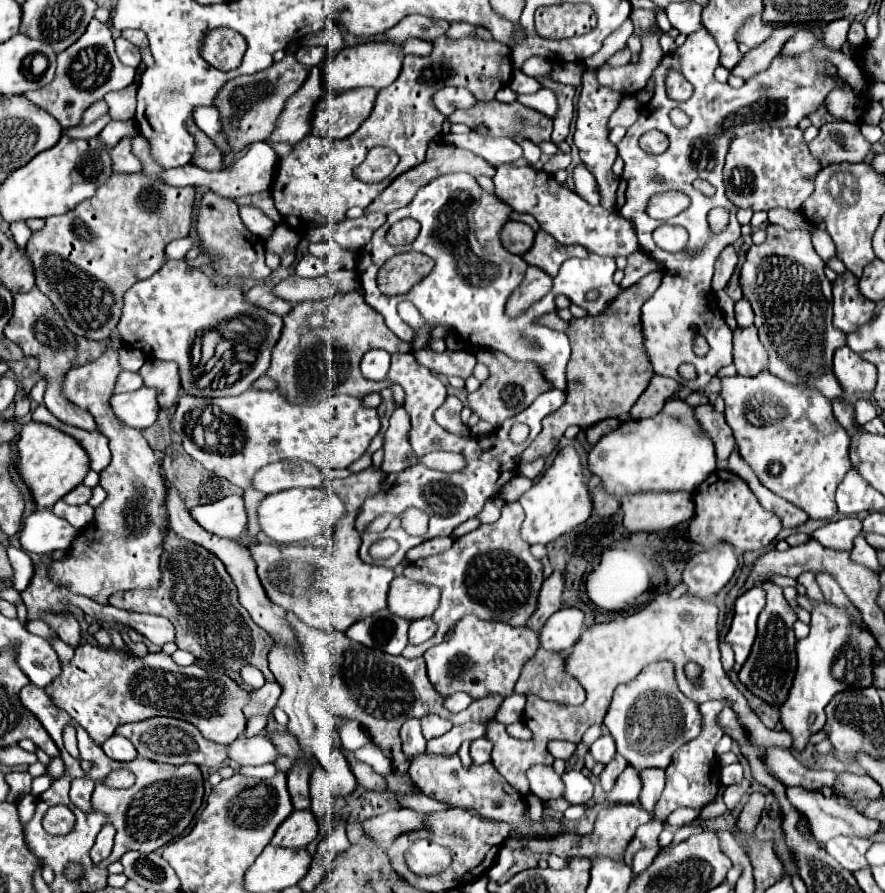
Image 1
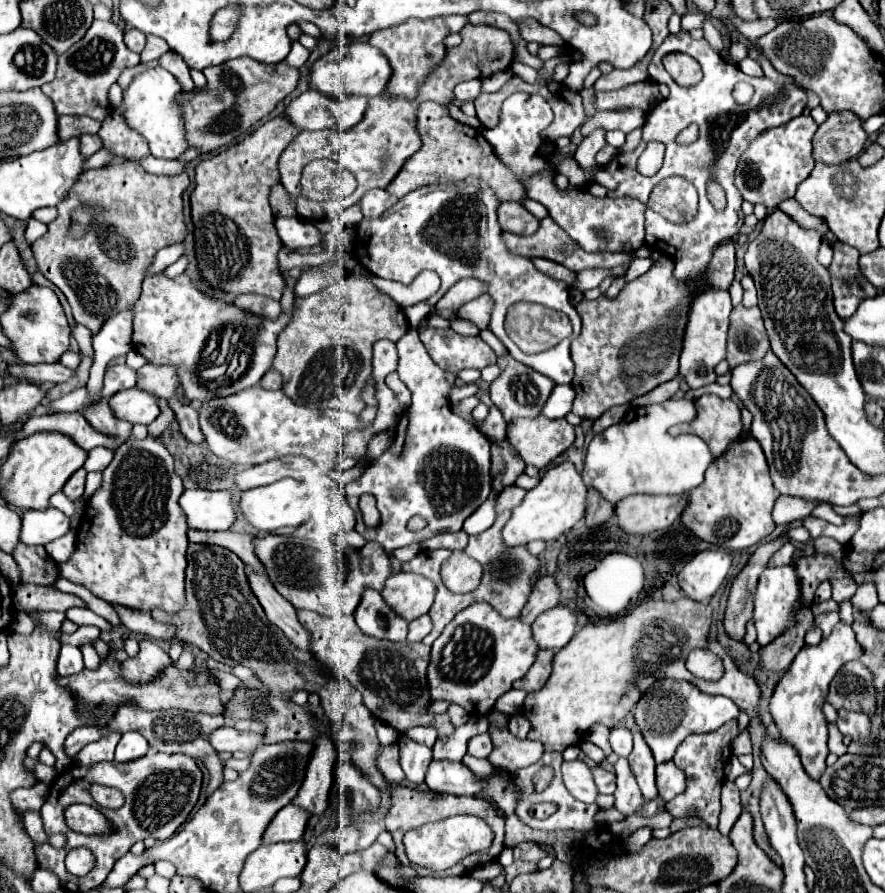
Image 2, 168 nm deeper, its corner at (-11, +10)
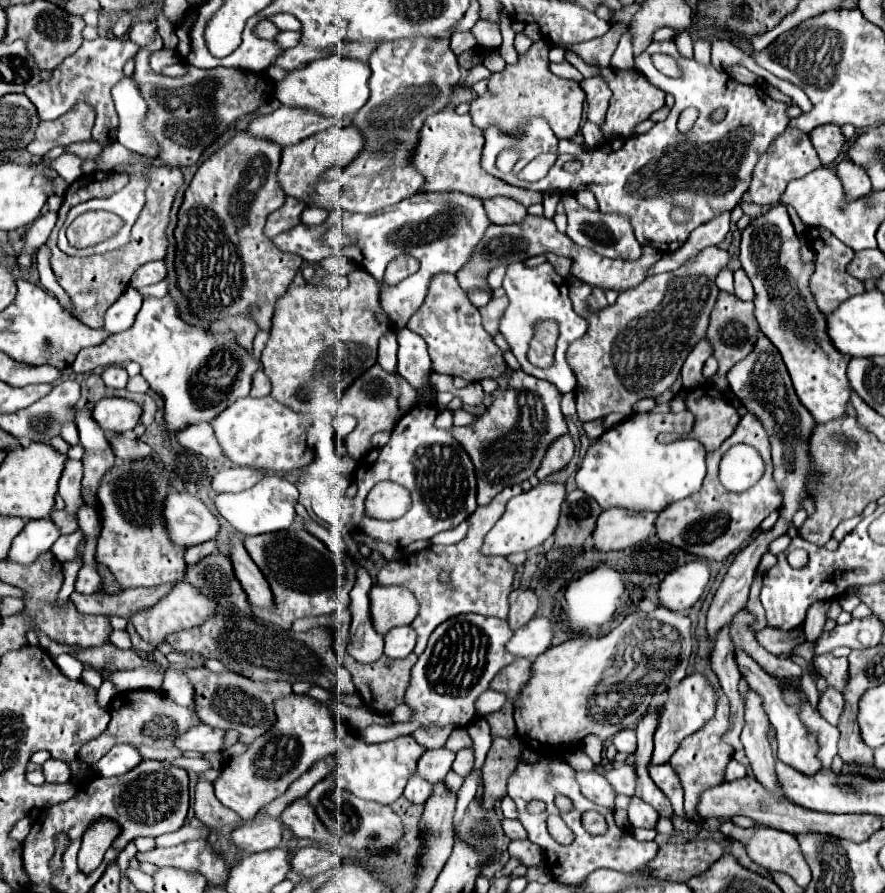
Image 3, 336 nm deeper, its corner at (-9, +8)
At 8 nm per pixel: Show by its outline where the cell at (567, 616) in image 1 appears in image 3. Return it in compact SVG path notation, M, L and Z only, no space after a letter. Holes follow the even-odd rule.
M533 618L529 624L515 630L511 640L505 644L505 650L509 650L509 654L513 656L535 660L551 646L551 638L551 622L547 618Z

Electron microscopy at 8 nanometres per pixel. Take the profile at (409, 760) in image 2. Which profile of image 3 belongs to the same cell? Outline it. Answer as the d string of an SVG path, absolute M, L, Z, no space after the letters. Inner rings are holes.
M413 774L411 780L409 780L409 784L405 786L403 796L407 800L415 802L415 804L425 804L427 798L429 798L429 794L431 794L431 788L433 788L433 784L429 784L427 780L423 780L417 774Z

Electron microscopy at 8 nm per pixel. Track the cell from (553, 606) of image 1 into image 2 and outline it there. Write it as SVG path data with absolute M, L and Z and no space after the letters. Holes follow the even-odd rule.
M555 576L539 578L533 592L531 592L531 598L527 600L527 604L525 604L523 612L521 612L521 620L527 622L527 624L533 624L539 614L543 614L545 610L559 604L559 594L561 592L559 592Z

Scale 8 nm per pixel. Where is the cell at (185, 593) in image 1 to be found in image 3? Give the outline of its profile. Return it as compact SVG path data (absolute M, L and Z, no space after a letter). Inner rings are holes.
M225 554L207 556L203 562L195 564L193 570L187 570L187 580L201 592L215 596L215 600L219 602L219 612L199 628L167 636L167 644L171 644L177 652L199 652L207 658L223 662L231 672L243 674L253 680L309 680L311 684L339 692L353 690L351 674L339 664L333 652L333 630L317 628L295 634L275 624L253 618L251 604L247 602L247 596L237 582L233 566Z

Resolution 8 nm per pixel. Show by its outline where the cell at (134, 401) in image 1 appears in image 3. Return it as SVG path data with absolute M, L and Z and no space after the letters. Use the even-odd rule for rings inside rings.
M103 398L93 408L93 420L109 434L123 434L141 422L141 406L125 398Z

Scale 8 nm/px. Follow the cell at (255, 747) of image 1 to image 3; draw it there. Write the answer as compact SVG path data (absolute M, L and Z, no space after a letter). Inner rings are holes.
M197 724L193 726L193 730L177 736L177 742L175 746L181 750L181 752L189 752L189 750L195 750L195 752L219 752L221 746L223 746L223 730L217 730L217 728L211 728L211 726L205 726L205 724Z

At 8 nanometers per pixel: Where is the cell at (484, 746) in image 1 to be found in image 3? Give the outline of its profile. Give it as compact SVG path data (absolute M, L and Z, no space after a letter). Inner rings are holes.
M463 748L463 750L457 752L453 770L461 776L467 776L473 770L473 748Z

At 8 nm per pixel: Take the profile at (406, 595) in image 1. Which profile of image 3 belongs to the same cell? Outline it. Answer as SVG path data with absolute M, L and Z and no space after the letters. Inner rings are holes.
M373 586L369 592L369 614L379 634L395 626L405 626L415 620L419 604L407 588L401 586Z

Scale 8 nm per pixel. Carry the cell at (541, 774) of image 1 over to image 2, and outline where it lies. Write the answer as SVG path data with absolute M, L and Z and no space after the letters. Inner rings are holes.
M581 760L563 762L561 772L563 772L563 784L571 792L571 796L575 796L577 800L583 800L587 804L595 802L597 786L595 786L591 770L585 762L581 762Z

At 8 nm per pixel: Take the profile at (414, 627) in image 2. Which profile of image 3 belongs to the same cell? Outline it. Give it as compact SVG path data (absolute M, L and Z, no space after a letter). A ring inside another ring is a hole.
M397 626L385 634L385 654L389 658L407 658L409 652L415 648L415 630L411 626Z

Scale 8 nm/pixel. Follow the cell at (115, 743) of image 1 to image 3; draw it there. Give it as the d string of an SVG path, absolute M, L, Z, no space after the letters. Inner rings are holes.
M123 744L123 746L115 746L111 748L95 766L95 772L103 778L111 778L111 776L121 776L129 770L133 770L143 758L139 756L139 752L129 746L129 744Z

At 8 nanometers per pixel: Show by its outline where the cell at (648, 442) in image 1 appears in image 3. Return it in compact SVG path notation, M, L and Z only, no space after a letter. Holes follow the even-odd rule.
M647 412L647 414L633 414L617 428L605 432L585 454L581 468L577 470L575 482L577 488L589 494L603 510L605 508L627 508L627 510L649 510L661 512L665 506L683 500L701 488L705 478L705 448L697 440L675 440L671 444L659 444L657 434L661 432L689 432L693 426L693 414L679 412Z

